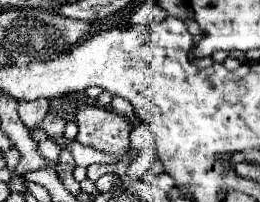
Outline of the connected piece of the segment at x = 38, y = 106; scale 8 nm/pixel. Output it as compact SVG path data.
M36 99L36 101L18 101L18 115L22 123L34 131L38 129L38 123L44 119L48 113L48 101L46 99Z

